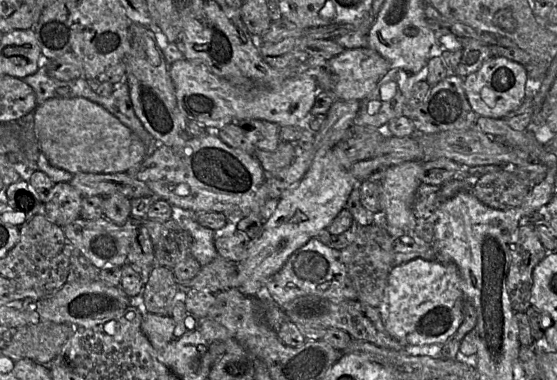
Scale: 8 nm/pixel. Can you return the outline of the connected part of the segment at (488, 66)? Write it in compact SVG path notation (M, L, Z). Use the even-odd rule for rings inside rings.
M493 56L475 72L463 78L463 89L472 110L481 117L504 119L515 111L523 100L532 96L531 80L525 68L504 57Z

